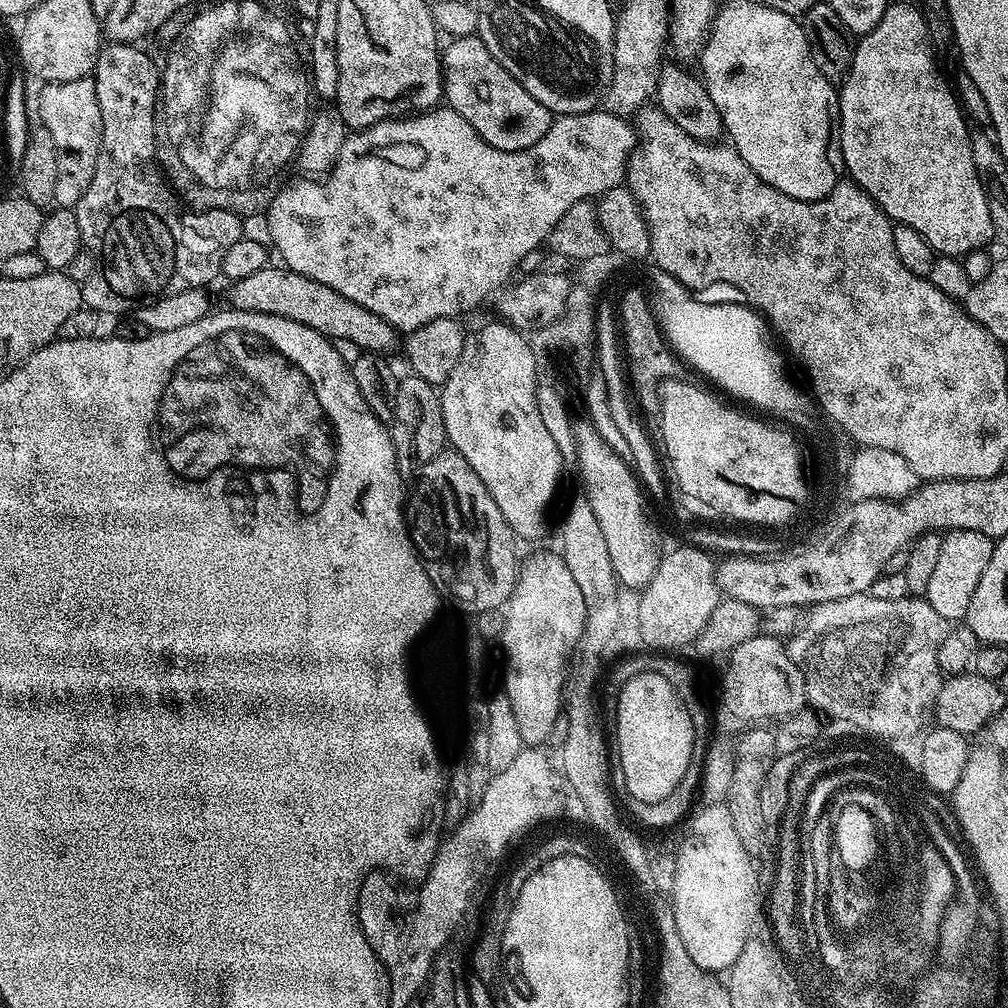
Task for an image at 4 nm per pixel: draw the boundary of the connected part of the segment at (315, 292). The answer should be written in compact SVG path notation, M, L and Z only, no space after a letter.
M269 266L258 270L258 274L249 274L247 278L231 281L228 300L238 312L261 312L274 314L282 318L290 318L290 322L302 322L302 326L310 326L310 330L318 330L318 334L335 342L338 339L350 339L365 352L377 354L387 353L387 348L397 347L398 332L392 325L366 310L366 306L358 306L350 298L338 294L338 290L330 290L330 286L322 286L322 282L314 282L314 278L306 278L306 274L298 274L286 266Z

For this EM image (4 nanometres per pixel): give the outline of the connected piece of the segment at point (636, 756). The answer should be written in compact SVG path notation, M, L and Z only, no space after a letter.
M637 672L630 682L619 689L620 701L616 704L616 744L620 747L620 772L624 775L624 784L634 799L641 805L656 806L669 796L689 775L692 768L692 751L694 750L694 726L692 716L685 701L676 692L675 685L657 672Z

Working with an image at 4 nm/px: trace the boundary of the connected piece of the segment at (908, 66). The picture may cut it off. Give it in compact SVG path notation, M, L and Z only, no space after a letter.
M889 3L888 9L884 11L878 22L878 26L874 26L874 30L863 33L859 37L856 53L852 59L852 69L848 71L848 75L844 77L838 88L840 149L844 155L844 167L847 175L852 175L849 177L885 212L891 221L918 230L918 234L922 234L922 238L926 238L926 242L930 242L932 249L939 255L963 258L969 252L983 249L987 245L984 243L988 239L990 241L993 239L990 206L988 205L988 196L984 193L984 182L974 164L973 133L968 132L969 121L966 119L966 113L955 91L950 87L949 81L947 84L940 77L939 70L936 69L936 60L932 57L932 44L928 41L928 24L924 21L925 13L921 12L912 4Z

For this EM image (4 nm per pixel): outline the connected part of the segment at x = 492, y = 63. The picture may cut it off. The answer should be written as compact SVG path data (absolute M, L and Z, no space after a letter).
M479 35L458 36L449 39L447 43L448 49L445 47L442 52L444 96L447 107L453 108L458 114L462 114L462 118L466 118L466 122L470 122L470 126L474 126L477 134L486 143L498 150L517 152L534 146L534 142L538 142L538 138L542 138L542 134L546 134L546 130L552 124L553 113L549 112L546 106L542 106L542 102L538 102L538 98L531 96L504 69L502 62L498 62L498 58L494 58L494 54L490 54L490 50L486 50L486 46L480 40Z

